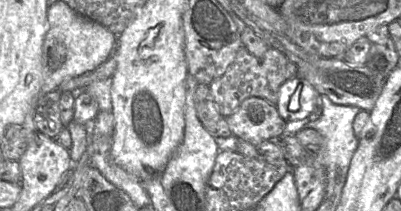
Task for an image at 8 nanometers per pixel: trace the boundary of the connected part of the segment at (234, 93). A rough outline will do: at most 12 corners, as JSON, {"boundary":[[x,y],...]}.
{"boundary":[[242,45],[223,76],[209,84],[223,118],[247,98],[275,105],[298,67],[269,47]]}

